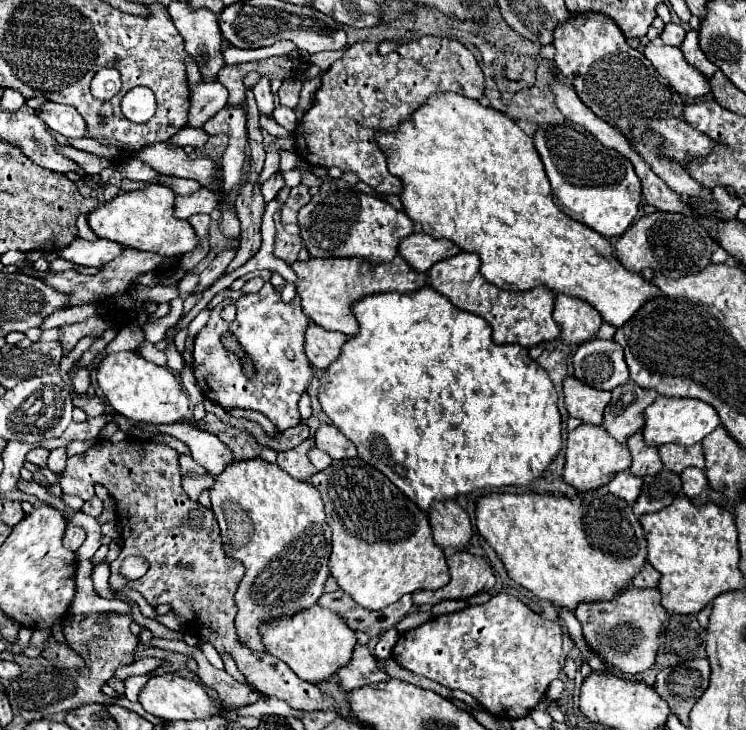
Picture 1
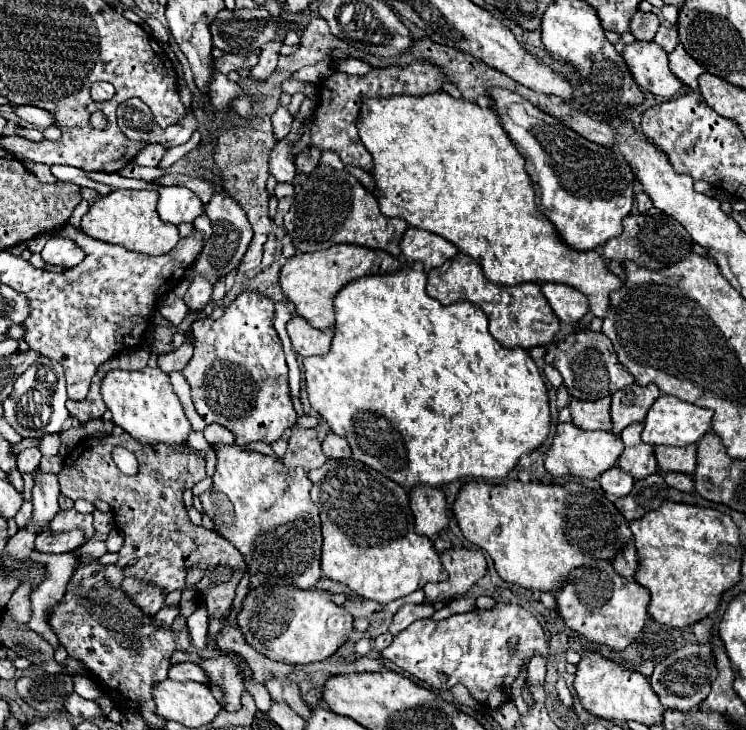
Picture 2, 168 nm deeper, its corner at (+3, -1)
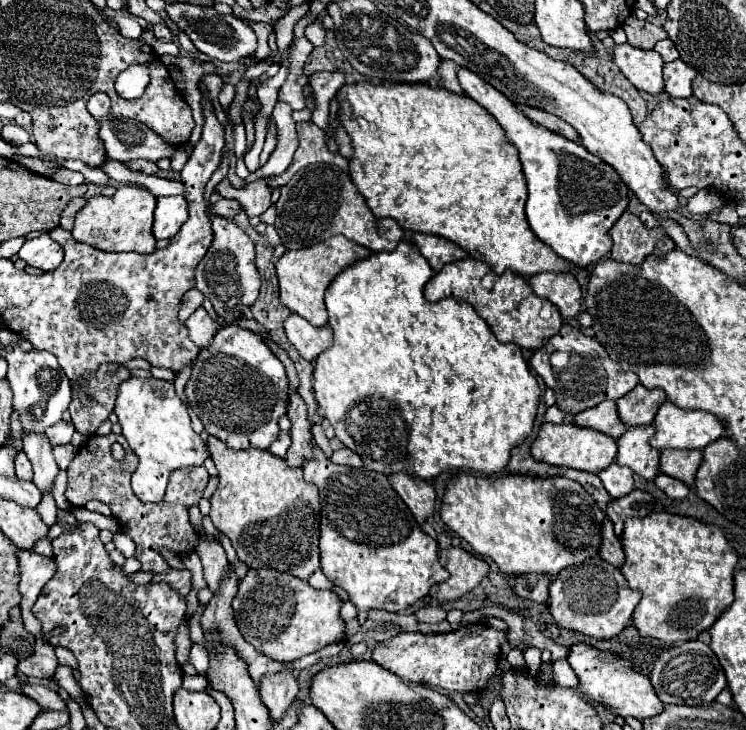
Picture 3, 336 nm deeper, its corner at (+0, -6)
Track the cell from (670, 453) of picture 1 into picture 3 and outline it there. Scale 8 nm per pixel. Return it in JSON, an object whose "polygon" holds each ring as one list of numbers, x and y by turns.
{"polygon":[[661,450,661,472,693,486,701,458,701,450]]}

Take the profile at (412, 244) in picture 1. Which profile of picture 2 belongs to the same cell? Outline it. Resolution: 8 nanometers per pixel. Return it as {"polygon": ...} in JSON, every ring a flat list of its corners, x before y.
{"polygon":[[414,227,406,229,400,249,408,263,420,261,424,263,426,271,442,265,444,261,452,259,458,253,458,249,448,239,424,229,414,229]]}

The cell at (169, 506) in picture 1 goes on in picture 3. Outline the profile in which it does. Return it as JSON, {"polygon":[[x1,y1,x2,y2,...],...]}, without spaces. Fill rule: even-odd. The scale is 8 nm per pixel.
{"polygon":[[115,434,91,436,67,468,69,482,67,482,65,496,71,506,85,506,89,500,105,502,111,508,113,516,119,520,119,524,123,524,123,530,127,532,127,536,137,544,135,558,141,562,141,570,153,572,153,574,169,572,171,566,161,556,161,550,165,548,165,550,173,552,175,556,183,558,183,556,191,554,199,542,199,532,191,526,191,522,187,518,187,510,189,510,189,506,199,504,201,494,209,482,209,474,207,474,205,466,179,468,169,476,165,498,157,504,145,504,131,490,131,474,135,472,135,468,137,468,137,456,129,448,129,444,123,436,115,436],[113,442,119,442,125,448,125,462,113,460,113,456,111,456]]}

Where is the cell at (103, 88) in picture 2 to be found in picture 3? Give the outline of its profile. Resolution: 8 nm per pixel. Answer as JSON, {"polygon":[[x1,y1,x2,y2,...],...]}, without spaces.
{"polygon":[[97,92,89,98,87,104,89,112,101,122,101,130,99,130,99,138,103,140,105,148,107,148,107,156,113,160,121,160,121,162,129,162,135,158,145,158,151,162,157,162,161,158,171,158,177,150,175,144,169,144,163,140,163,136,159,136,155,130,151,130,149,126,145,126,143,122,137,120,127,120,127,118,111,118,109,116,109,96,105,92]]}

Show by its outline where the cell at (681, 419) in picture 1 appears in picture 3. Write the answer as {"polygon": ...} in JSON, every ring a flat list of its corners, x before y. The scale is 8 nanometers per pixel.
{"polygon":[[673,402,661,404,653,426,657,432,649,444,657,450,701,450,723,436,723,426,715,414,705,410,681,410]]}

